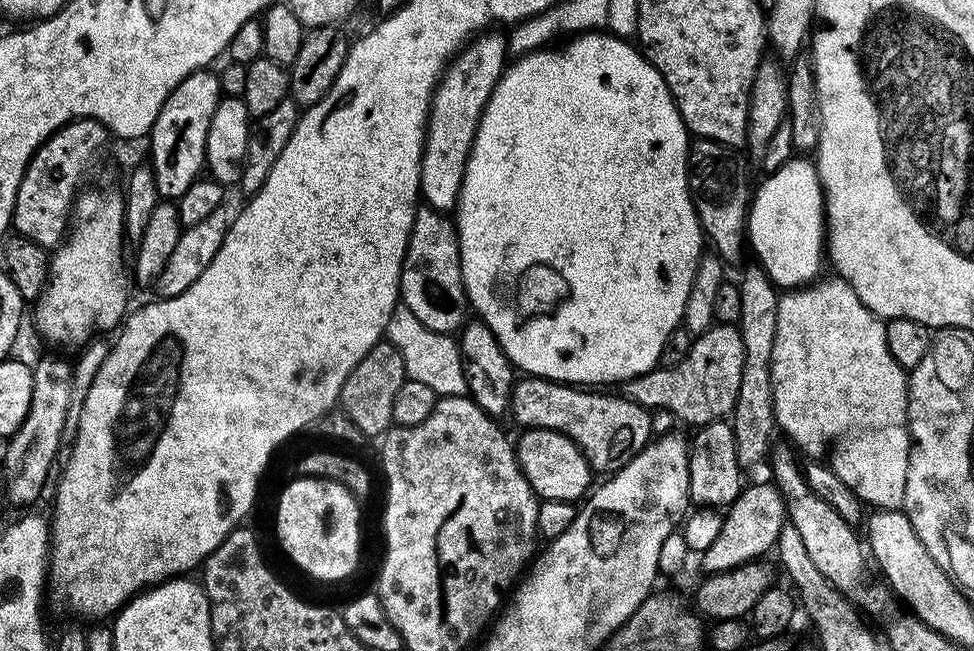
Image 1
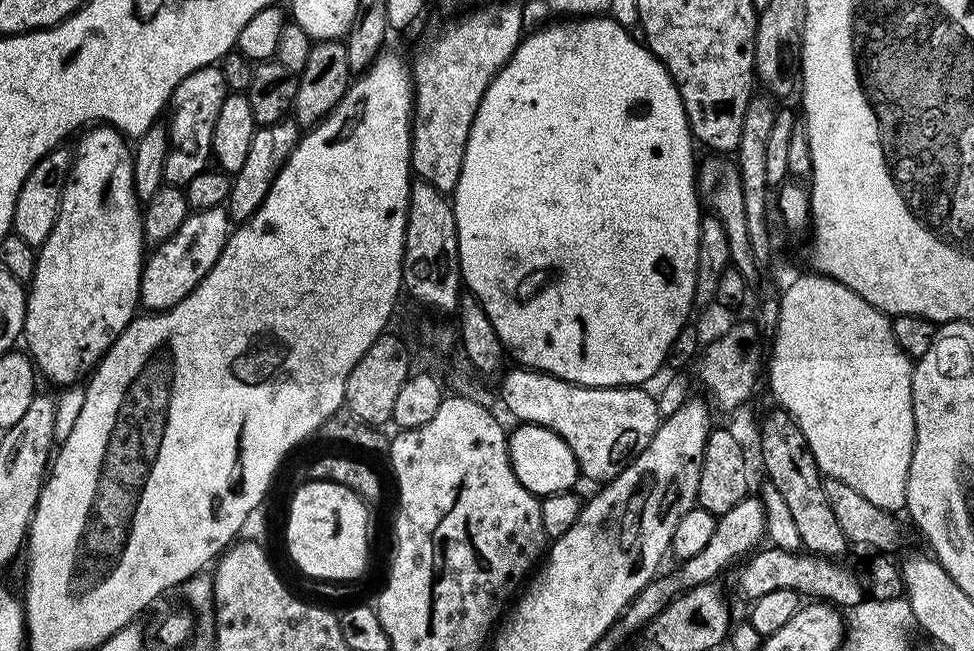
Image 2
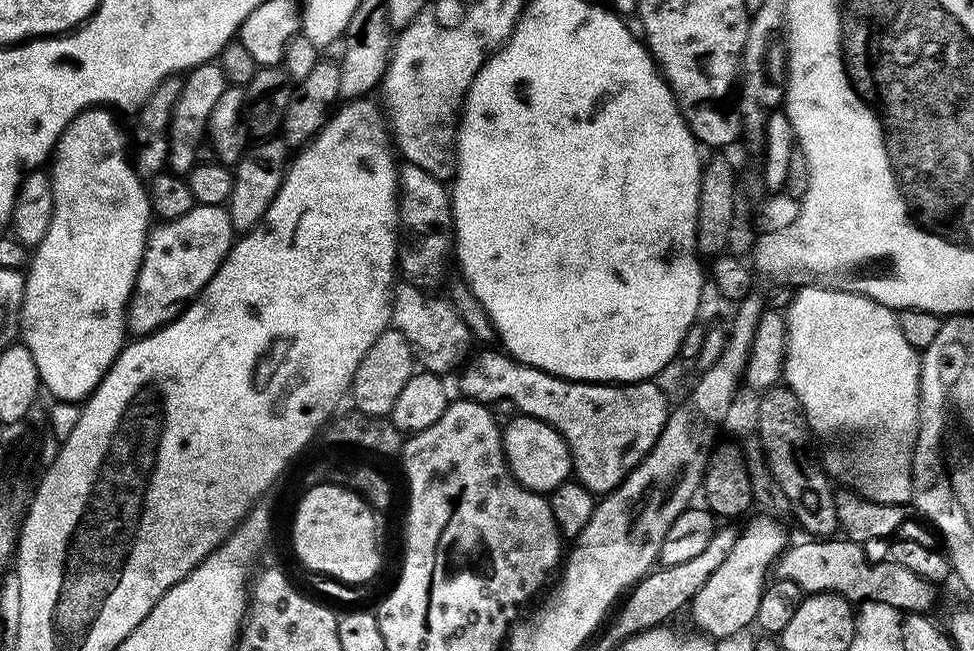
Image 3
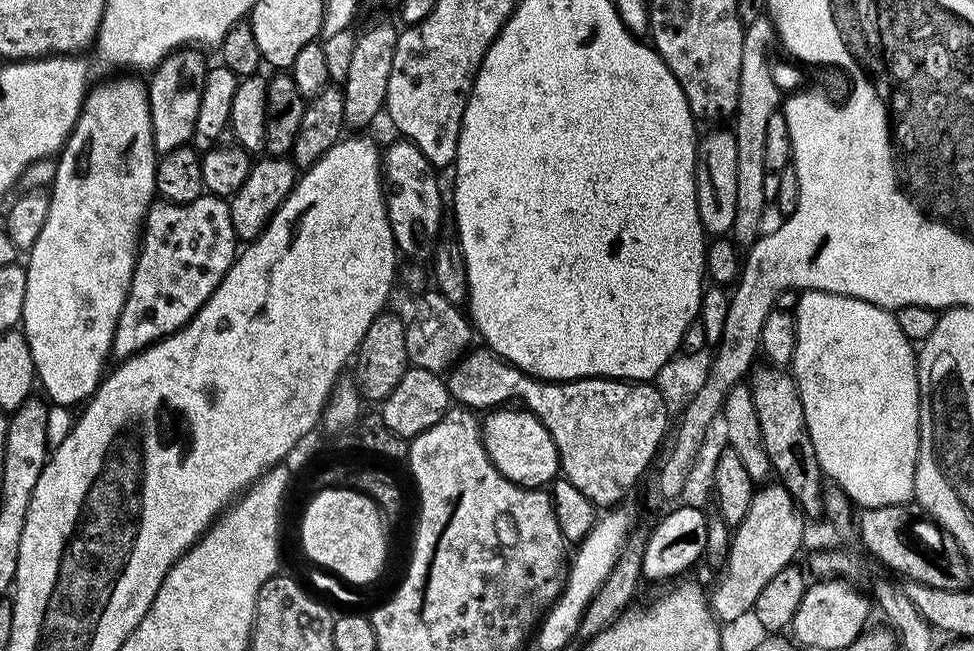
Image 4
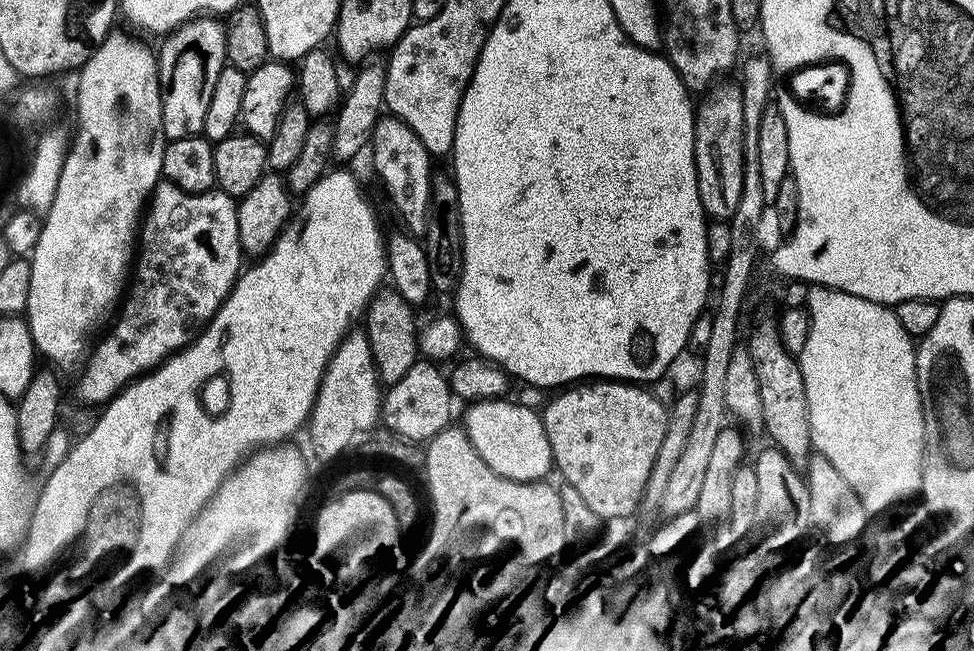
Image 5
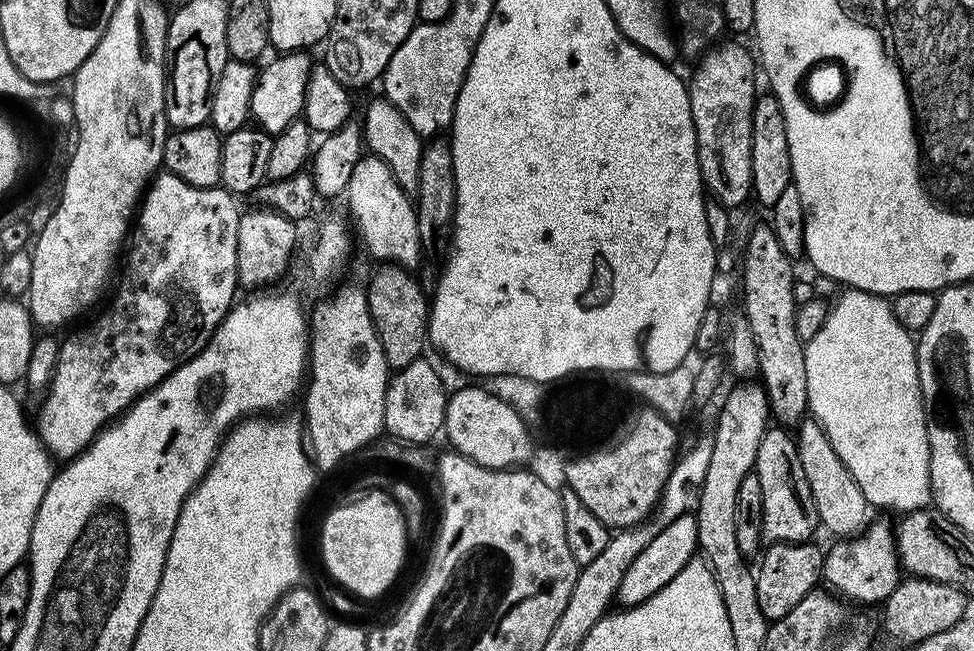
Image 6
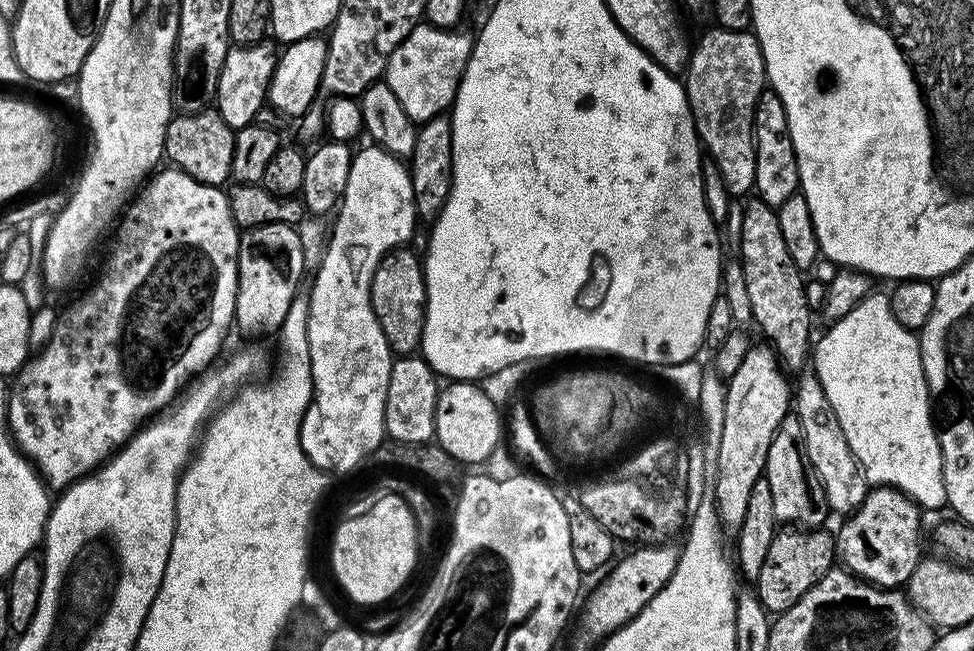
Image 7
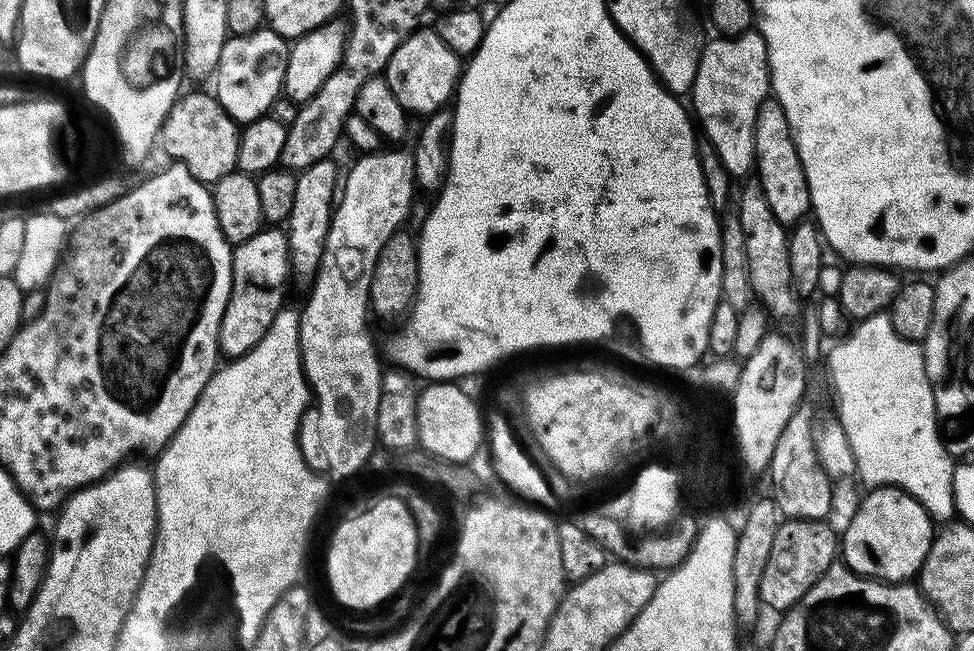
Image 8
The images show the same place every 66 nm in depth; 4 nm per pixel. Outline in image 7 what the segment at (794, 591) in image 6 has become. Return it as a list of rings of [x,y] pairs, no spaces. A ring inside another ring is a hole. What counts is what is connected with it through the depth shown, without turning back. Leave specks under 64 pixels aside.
[[[784,526],[777,531],[774,542],[770,542],[766,562],[762,562],[762,570],[754,581],[755,595],[760,597],[765,612],[779,614],[790,610],[790,606],[810,590],[810,586],[818,583],[834,567],[836,541],[831,531],[824,531],[799,526]]]

